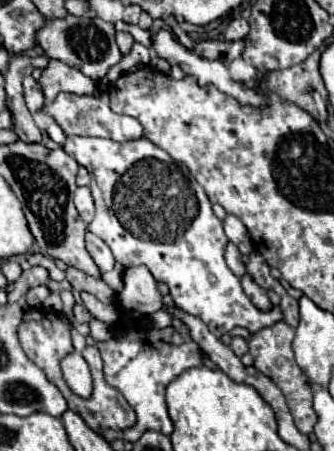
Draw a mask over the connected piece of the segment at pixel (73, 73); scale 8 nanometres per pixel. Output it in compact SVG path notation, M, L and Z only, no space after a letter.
M49 60L39 79L46 104L59 94L59 92L73 92L73 94L93 94L97 90L97 82L77 68L65 66L63 62Z

